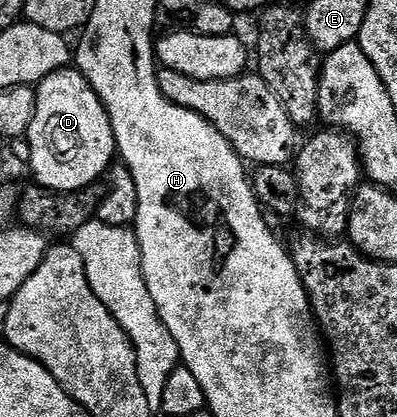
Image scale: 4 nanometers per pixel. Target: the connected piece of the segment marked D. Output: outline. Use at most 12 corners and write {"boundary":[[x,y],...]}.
{"boundary":[[75,67],[34,92],[34,180],[91,188],[117,157],[101,99]]}

